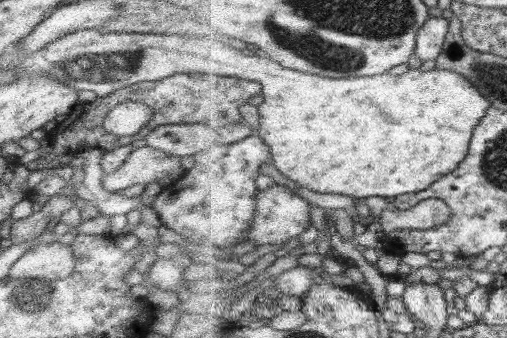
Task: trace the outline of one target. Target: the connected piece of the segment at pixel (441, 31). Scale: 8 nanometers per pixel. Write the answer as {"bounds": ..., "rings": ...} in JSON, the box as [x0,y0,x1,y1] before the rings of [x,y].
{"bounds":[416,16,451,62],"rings":[[[432,16],[430,22],[419,31],[416,56],[424,62],[437,60],[443,54],[450,24],[451,21],[447,20],[447,18]]]}

